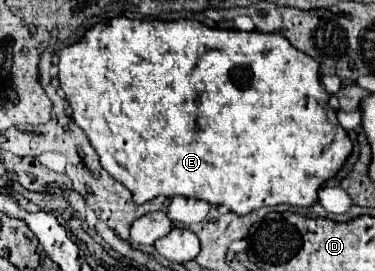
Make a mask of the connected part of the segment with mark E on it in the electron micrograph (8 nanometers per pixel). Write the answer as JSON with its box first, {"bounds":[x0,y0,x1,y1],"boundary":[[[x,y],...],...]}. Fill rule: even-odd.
{"bounds":[54,17,352,215],"boundary":[[[114,17],[108,23],[98,23],[86,31],[86,35],[58,51],[54,51],[58,63],[58,81],[66,93],[66,101],[72,111],[74,123],[84,129],[90,145],[96,149],[102,167],[120,181],[130,193],[134,203],[146,203],[158,195],[164,197],[192,197],[208,201],[210,205],[226,205],[238,215],[246,215],[264,205],[288,203],[296,207],[308,207],[316,203],[316,193],[322,183],[338,173],[346,157],[352,151],[352,141],[336,119],[336,111],[328,105],[330,95],[322,89],[318,79],[318,63],[298,51],[280,33],[238,31],[238,29],[212,29],[192,19],[160,21],[160,19],[128,19]]]}

